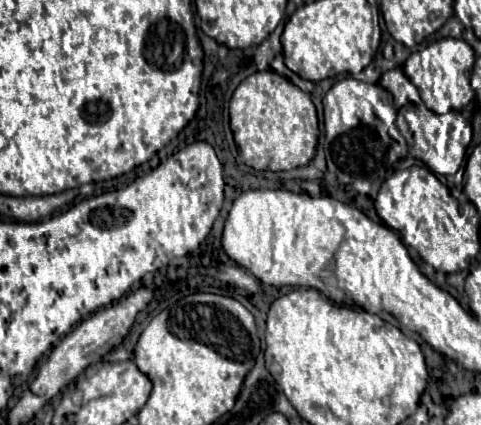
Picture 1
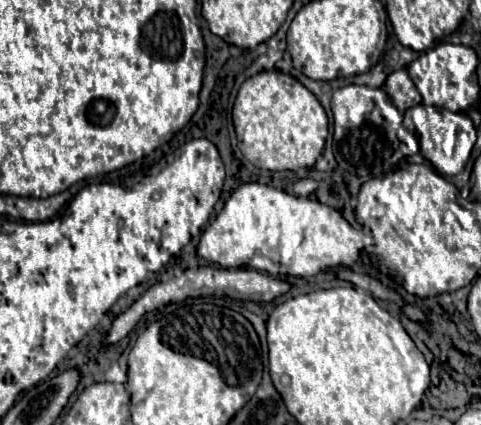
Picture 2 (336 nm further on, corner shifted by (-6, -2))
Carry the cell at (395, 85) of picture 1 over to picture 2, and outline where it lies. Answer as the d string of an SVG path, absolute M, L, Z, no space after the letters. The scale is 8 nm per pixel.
M397 70L397 72L389 74L383 90L391 96L393 104L399 108L399 112L413 108L415 104L421 104L421 94L417 92L415 84L411 82L411 78L405 70Z

